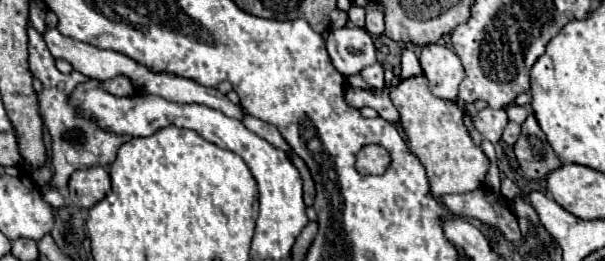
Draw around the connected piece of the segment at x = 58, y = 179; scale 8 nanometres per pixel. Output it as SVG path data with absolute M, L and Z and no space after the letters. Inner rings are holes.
M33 27L27 29L29 33L29 69L33 73L33 77L37 77L43 87L45 87L45 93L39 93L39 105L41 105L41 115L43 115L43 121L53 137L53 157L51 157L51 163L53 163L53 177L51 177L51 187L55 189L63 189L67 187L67 181L71 177L71 173L75 169L79 169L77 165L71 165L65 157L65 151L69 147L79 147L79 149L87 149L89 153L95 155L95 163L101 165L101 167L109 167L113 161L115 161L115 155L119 151L119 147L123 143L129 141L129 137L125 135L115 135L115 133L107 133L103 129L97 129L97 125L93 125L89 119L79 119L75 117L73 109L67 105L67 97L69 93L75 89L75 85L87 81L85 75L77 73L77 71L71 71L71 73L59 73L57 67L55 67L55 59L51 57L47 45L45 45L45 39L41 33L37 33Z

